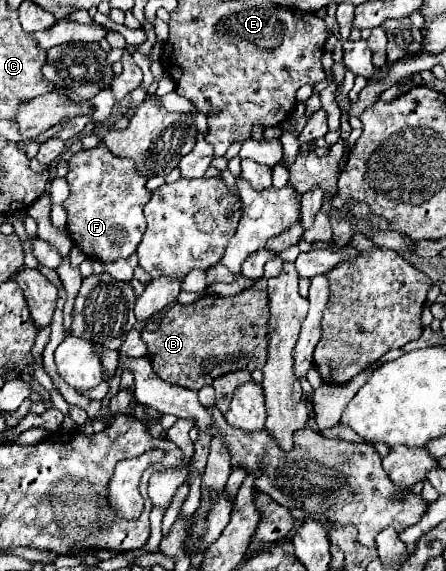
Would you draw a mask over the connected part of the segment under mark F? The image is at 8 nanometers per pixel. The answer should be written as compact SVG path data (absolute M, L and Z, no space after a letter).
M105 145L81 149L69 159L69 197L63 207L67 211L67 231L71 241L89 257L99 261L117 261L135 253L143 233L143 207L151 193L145 189L145 177L135 171L131 159L113 157Z

